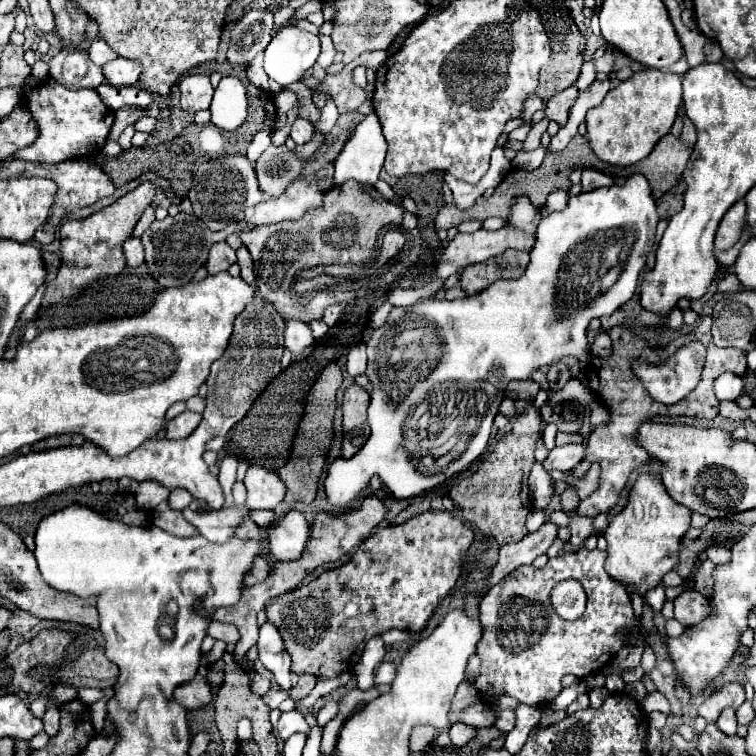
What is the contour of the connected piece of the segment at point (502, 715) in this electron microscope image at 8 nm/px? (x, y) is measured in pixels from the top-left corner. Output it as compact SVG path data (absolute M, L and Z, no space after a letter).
M504 710L500 712L495 720L495 726L504 732L505 734L508 734L515 725L515 713L512 710Z

